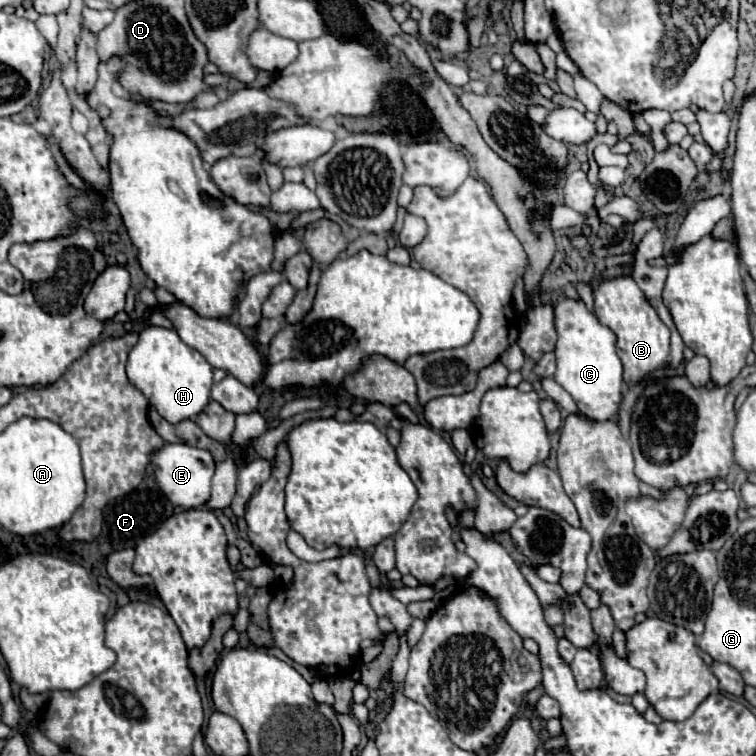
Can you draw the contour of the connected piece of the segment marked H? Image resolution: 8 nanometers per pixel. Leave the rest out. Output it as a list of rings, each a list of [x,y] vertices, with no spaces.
[[[147,327],[139,333],[137,345],[129,353],[127,377],[133,385],[139,385],[149,403],[159,411],[169,423],[179,423],[183,419],[195,419],[197,413],[211,401],[209,391],[213,385],[211,365],[207,359],[187,343],[183,343],[173,329]]]

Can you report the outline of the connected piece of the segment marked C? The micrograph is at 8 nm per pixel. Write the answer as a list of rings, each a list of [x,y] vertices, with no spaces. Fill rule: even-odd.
[[[559,299],[555,305],[555,329],[557,329],[557,371],[555,381],[575,399],[579,411],[591,419],[607,421],[617,417],[623,387],[623,365],[615,349],[615,333],[599,323],[593,311],[585,307],[581,299]]]

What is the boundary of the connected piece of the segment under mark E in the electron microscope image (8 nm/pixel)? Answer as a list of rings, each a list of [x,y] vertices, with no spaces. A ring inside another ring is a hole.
[[[165,443],[163,447],[151,451],[149,459],[151,465],[155,465],[157,485],[173,505],[191,509],[207,503],[211,495],[211,477],[215,473],[213,455],[207,449],[199,449],[187,443]]]

